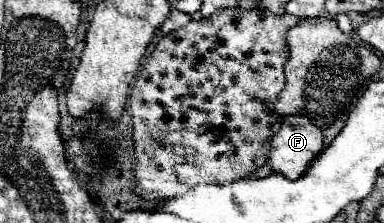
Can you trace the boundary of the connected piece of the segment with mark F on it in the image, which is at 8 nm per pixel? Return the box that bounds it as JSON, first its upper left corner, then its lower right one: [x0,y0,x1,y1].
[268,116,324,180]

